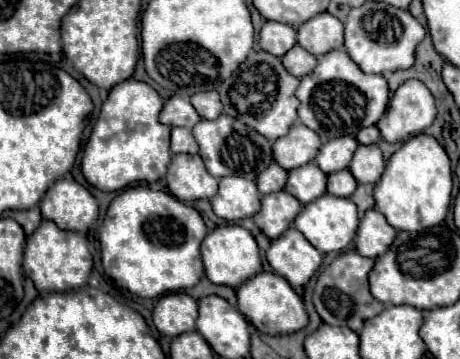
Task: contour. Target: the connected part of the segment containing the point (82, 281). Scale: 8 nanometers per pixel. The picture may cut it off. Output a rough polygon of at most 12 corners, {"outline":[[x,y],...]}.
{"outline":[[44,219],[22,267],[40,293],[78,289],[88,239]]}

